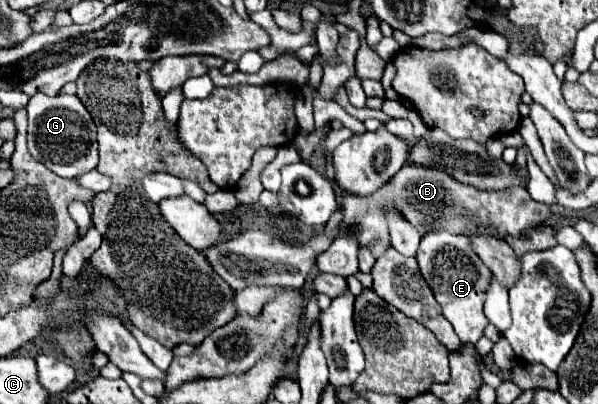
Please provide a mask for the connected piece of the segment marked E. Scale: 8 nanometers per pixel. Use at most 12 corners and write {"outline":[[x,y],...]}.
{"outline":[[428,232],[416,260],[464,344],[488,324],[490,270],[466,236]]}

